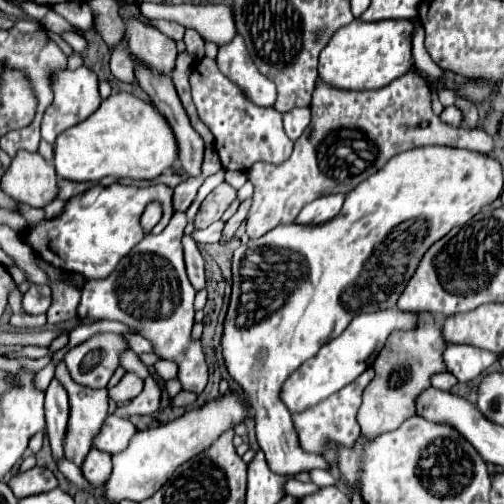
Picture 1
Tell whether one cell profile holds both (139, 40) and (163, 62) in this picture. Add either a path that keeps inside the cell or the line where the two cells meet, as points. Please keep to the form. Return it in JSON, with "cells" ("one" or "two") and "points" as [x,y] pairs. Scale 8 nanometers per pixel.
{"cells":"one","points":[[148,55]]}

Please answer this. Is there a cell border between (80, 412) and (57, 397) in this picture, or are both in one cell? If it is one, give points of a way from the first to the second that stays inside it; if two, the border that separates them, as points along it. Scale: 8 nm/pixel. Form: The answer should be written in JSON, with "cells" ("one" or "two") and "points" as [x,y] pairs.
{"cells":"two","points":[[54,378],[58,379],[59,383],[61,383],[61,385],[67,390],[70,405],[68,436],[66,436],[64,446],[66,460]]}

